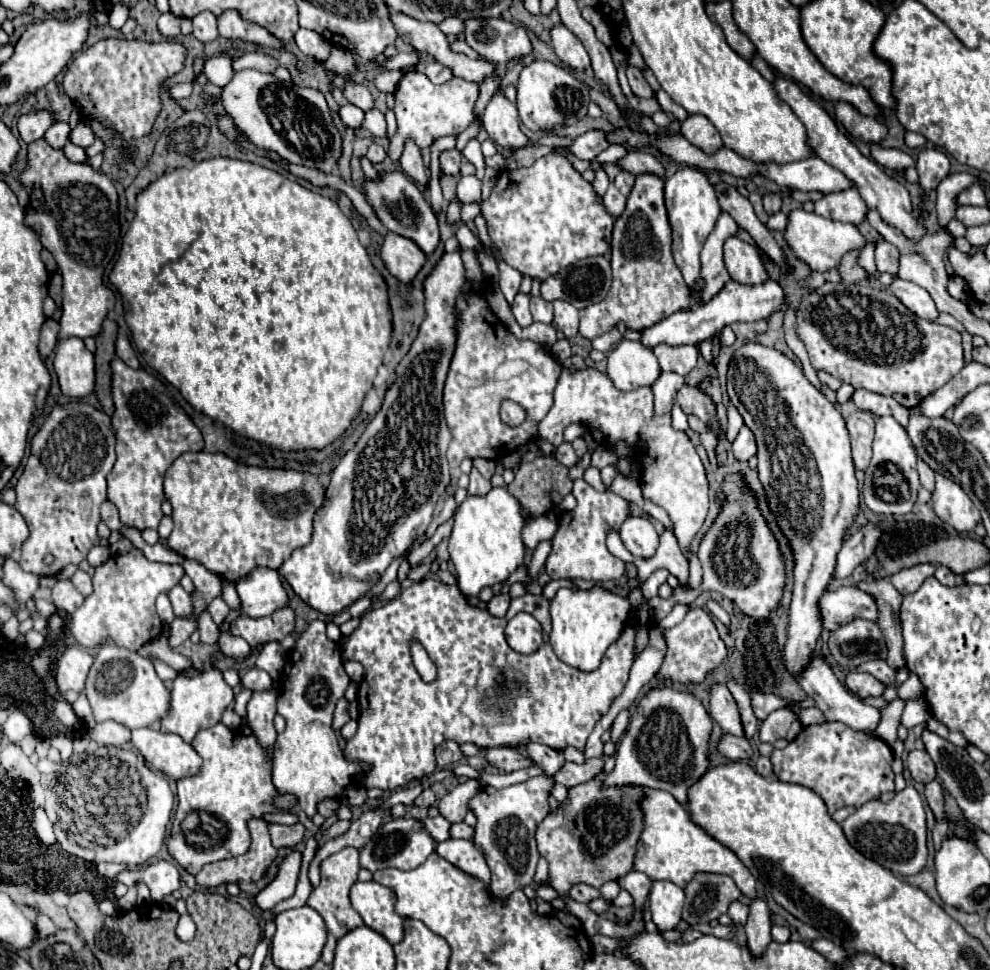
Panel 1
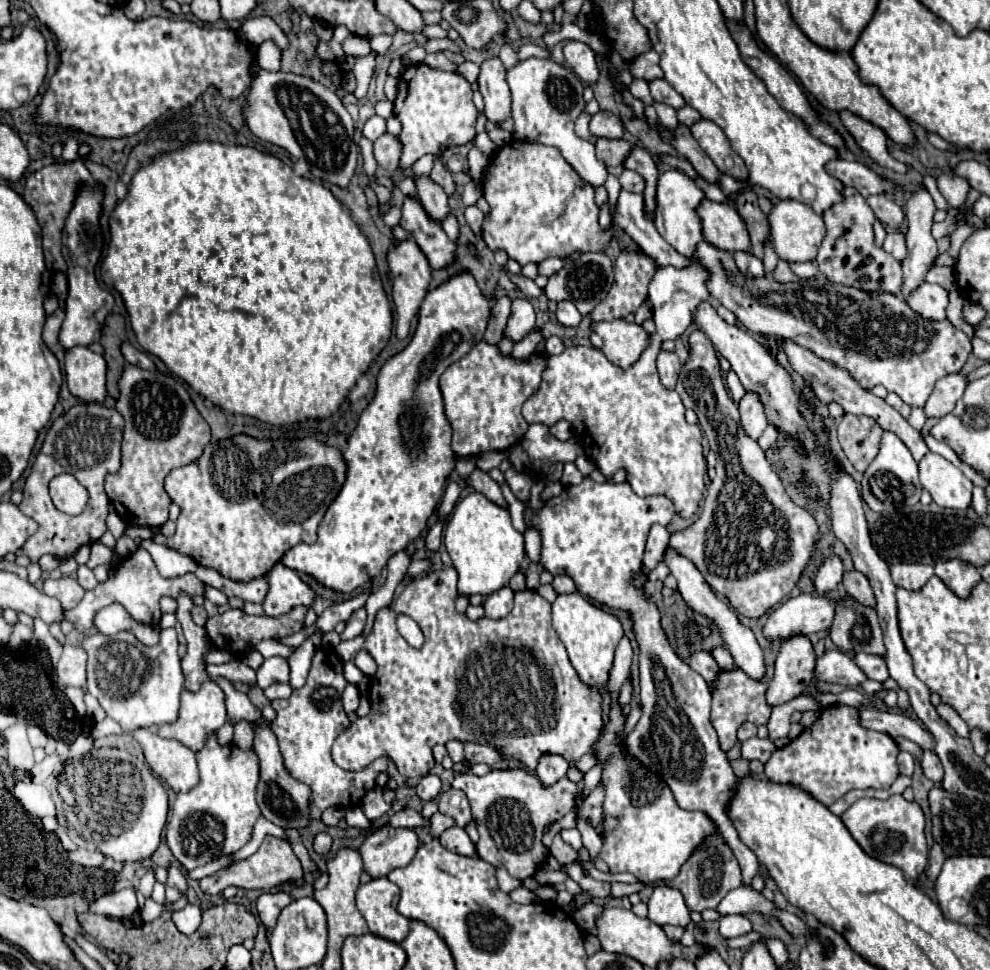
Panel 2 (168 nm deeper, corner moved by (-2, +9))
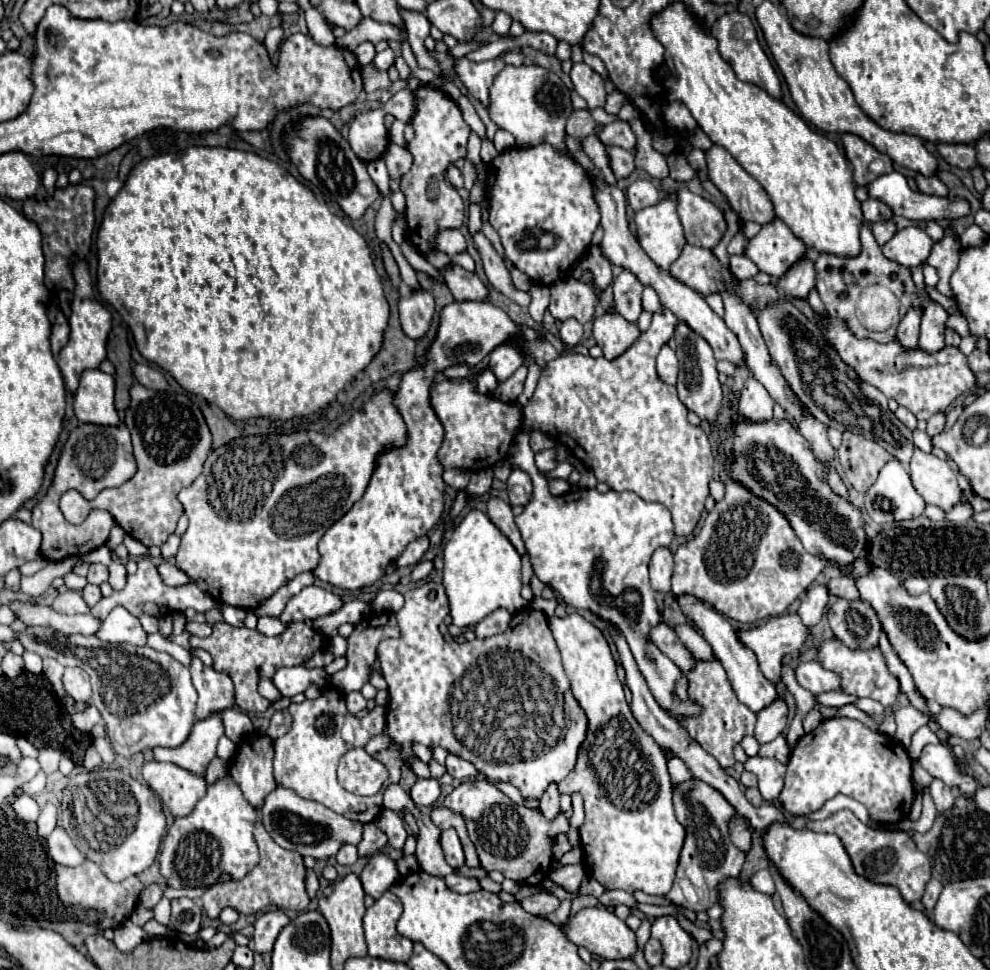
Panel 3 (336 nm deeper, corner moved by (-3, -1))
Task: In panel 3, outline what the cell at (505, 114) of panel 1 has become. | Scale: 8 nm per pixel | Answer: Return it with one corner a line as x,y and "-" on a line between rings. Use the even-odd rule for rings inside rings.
465,56
455,58
455,74
465,84
465,88
485,106
489,106
489,86
493,84
493,78
497,72
505,66
503,60
485,60
485,62
473,62

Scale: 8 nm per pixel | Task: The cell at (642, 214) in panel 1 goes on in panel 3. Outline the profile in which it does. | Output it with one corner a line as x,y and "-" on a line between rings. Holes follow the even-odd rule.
607,146
607,156
609,156
609,166
617,178
627,178
635,170
633,154
625,148

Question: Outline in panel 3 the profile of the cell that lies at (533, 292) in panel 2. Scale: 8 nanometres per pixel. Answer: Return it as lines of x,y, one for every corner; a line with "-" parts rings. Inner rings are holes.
479,230
473,234
473,242
481,254
481,260
483,260
483,268
487,268
487,278
489,282
493,284
495,290
499,290
501,294
505,294
507,298
511,298
515,304
519,306
529,306
531,298
527,292
521,292
513,286
511,282
511,274
509,270
505,268
503,260
499,258
499,254
495,252
495,248
491,246
491,242
485,238
485,234

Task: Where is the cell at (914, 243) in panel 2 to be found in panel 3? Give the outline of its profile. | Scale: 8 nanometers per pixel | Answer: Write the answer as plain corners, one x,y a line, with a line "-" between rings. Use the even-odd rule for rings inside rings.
909,310
909,314
901,320
897,328
897,340
903,350
915,350
919,346
919,320
921,314
917,314
917,310

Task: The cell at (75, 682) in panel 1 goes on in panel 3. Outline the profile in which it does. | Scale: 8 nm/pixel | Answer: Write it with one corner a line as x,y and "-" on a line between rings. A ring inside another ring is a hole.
69,666
65,668
65,676
63,676
63,684
65,690
75,698
75,700
89,700
91,698
91,684
89,684
89,676
83,668
79,666

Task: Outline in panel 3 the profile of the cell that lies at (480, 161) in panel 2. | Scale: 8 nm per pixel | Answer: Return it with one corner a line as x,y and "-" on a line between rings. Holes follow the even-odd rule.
471,132
471,134
469,134
469,142
467,142
467,156
473,160
475,166
481,164
479,150
481,150
481,138
479,138
475,132

